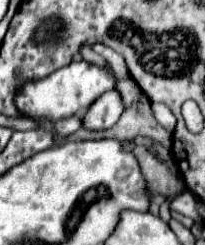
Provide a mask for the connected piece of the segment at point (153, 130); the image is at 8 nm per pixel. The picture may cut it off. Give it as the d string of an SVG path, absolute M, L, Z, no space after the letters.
M141 93L139 99L125 109L125 113L121 115L119 123L111 129L103 129L103 131L91 131L81 127L77 133L65 137L59 141L59 145L67 143L67 141L83 141L83 139L117 139L117 141L125 141L125 139L133 139L137 135L145 135L151 137L155 141L161 141L161 125L157 123L157 119L153 117L151 111L151 103L149 99Z

